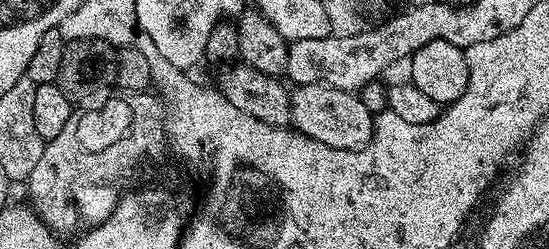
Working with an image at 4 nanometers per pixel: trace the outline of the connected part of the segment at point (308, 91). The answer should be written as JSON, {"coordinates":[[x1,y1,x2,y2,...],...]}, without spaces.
{"coordinates":[[302,83,292,88,289,113,296,130,331,149,357,151,373,139,374,112,363,105,360,94,352,91,335,89,326,83]]}

